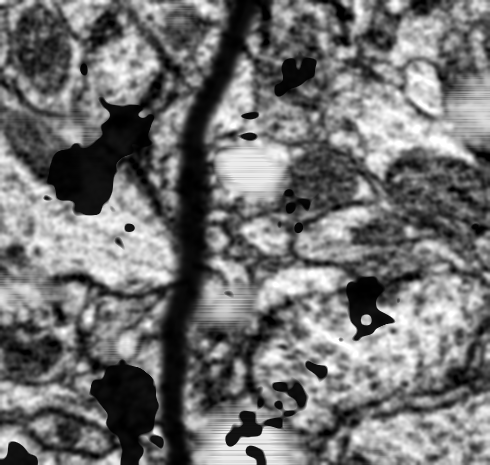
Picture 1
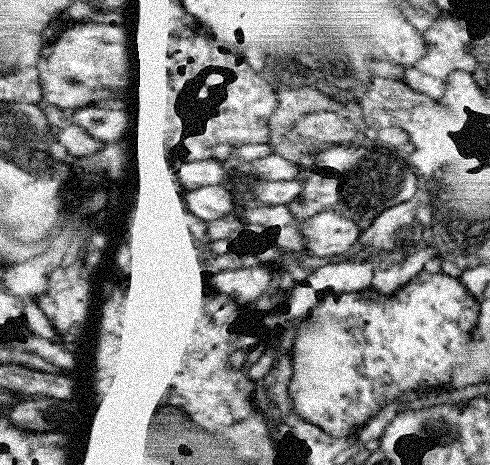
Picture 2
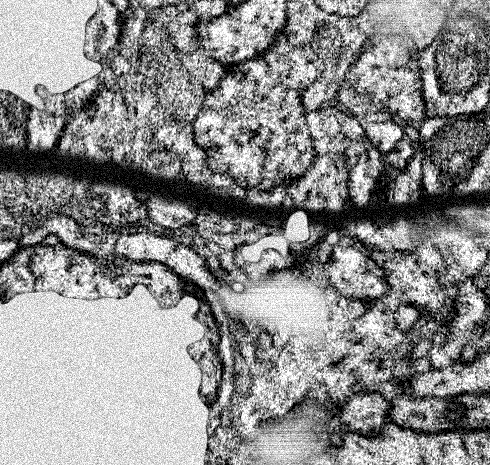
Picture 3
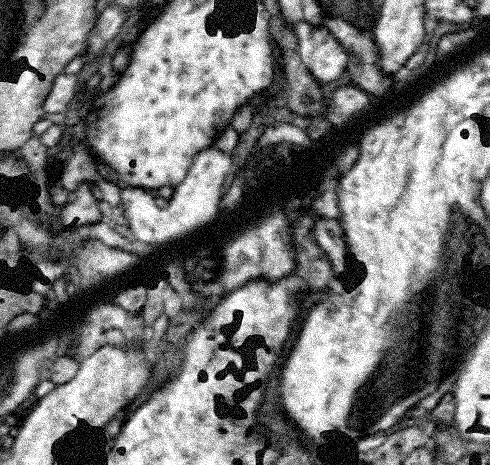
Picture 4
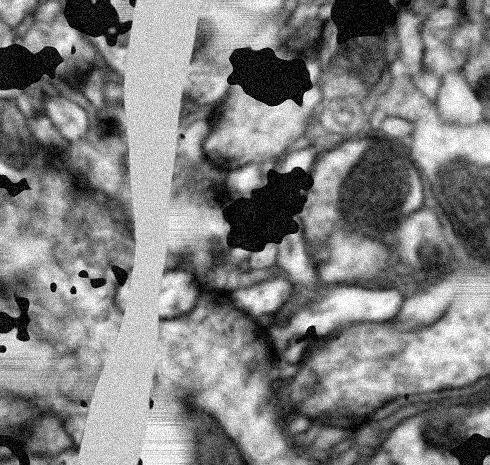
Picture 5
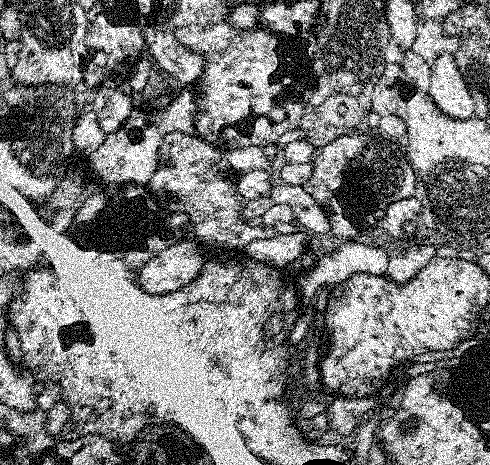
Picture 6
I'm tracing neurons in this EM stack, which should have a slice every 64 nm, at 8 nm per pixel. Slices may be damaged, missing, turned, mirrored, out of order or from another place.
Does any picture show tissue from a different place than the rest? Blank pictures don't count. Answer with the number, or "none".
4

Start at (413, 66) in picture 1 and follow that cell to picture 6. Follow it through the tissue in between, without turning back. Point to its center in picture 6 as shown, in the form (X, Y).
(450, 95)

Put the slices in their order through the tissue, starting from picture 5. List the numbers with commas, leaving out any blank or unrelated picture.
5, 6, 2, 3, 1

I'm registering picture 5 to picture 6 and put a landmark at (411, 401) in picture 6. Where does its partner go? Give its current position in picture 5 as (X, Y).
(394, 443)

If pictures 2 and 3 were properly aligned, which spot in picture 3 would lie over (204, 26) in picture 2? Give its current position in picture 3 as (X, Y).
(265, 42)

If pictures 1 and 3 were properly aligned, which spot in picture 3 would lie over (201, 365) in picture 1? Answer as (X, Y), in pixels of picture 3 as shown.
(257, 353)

